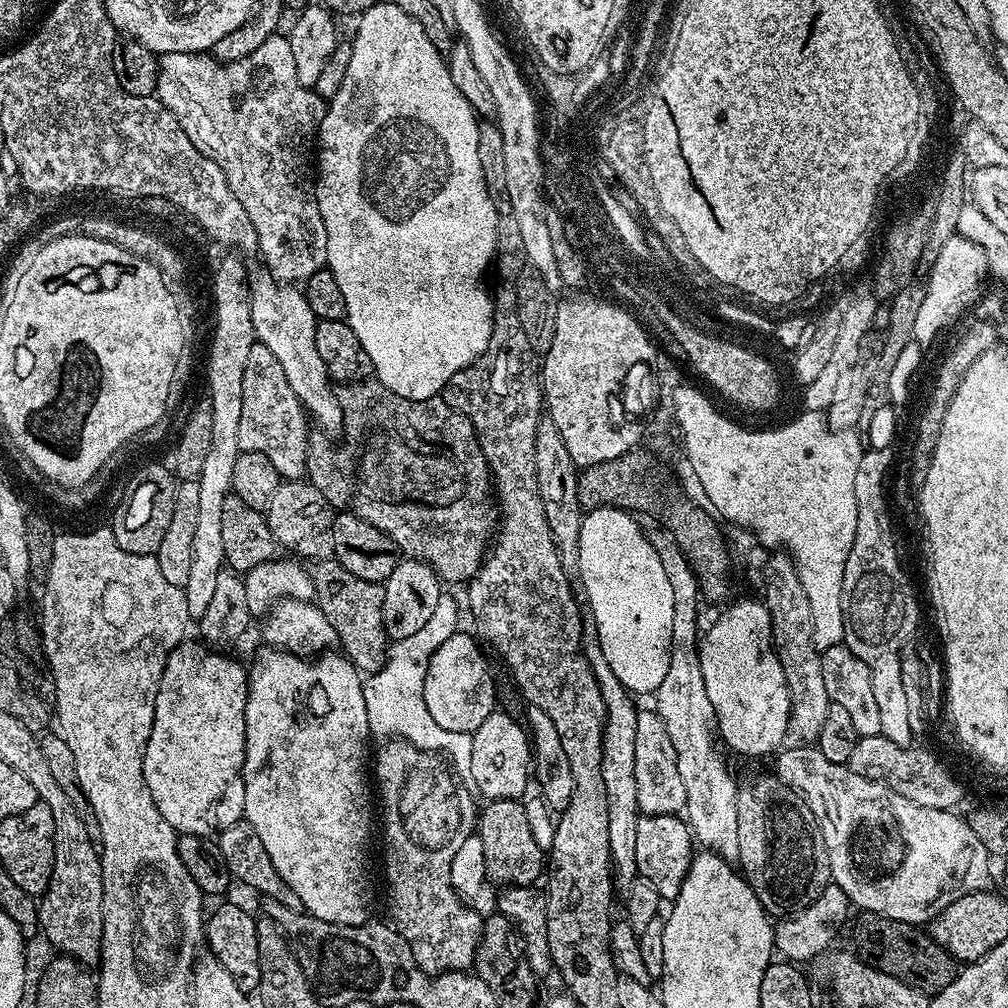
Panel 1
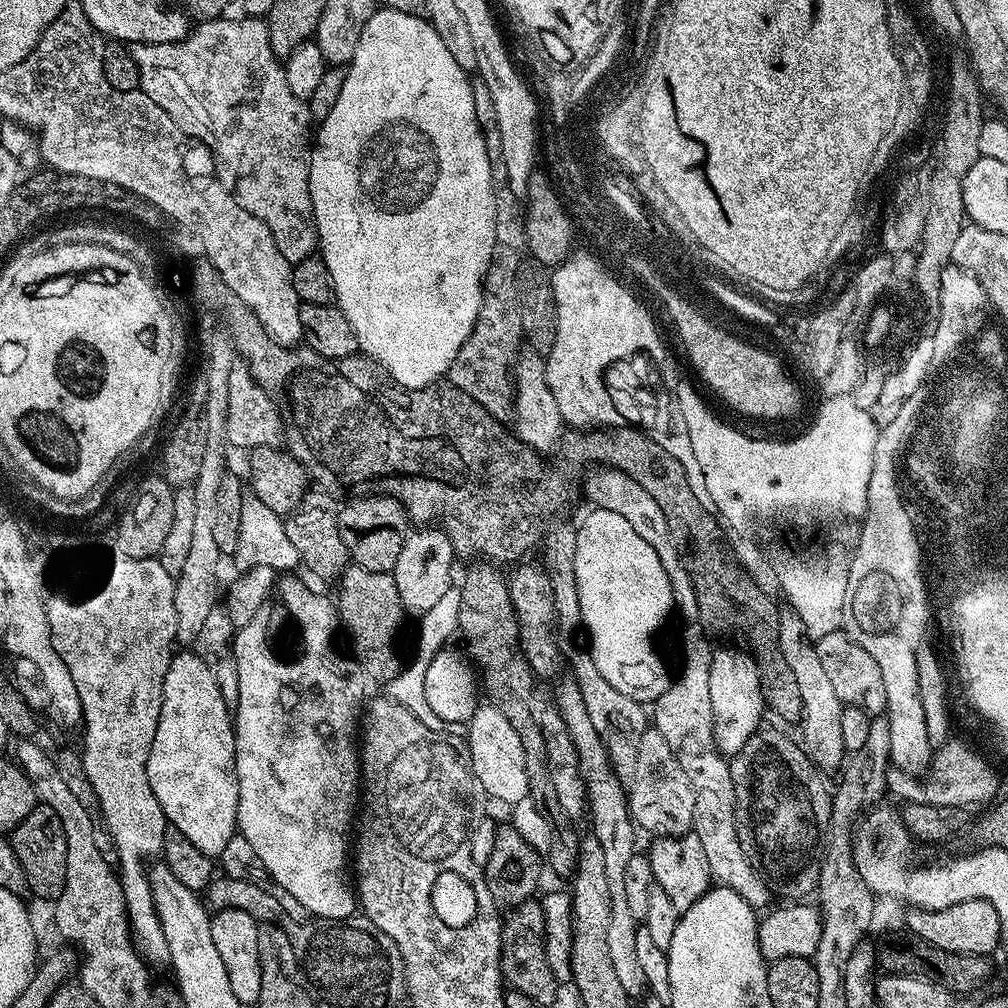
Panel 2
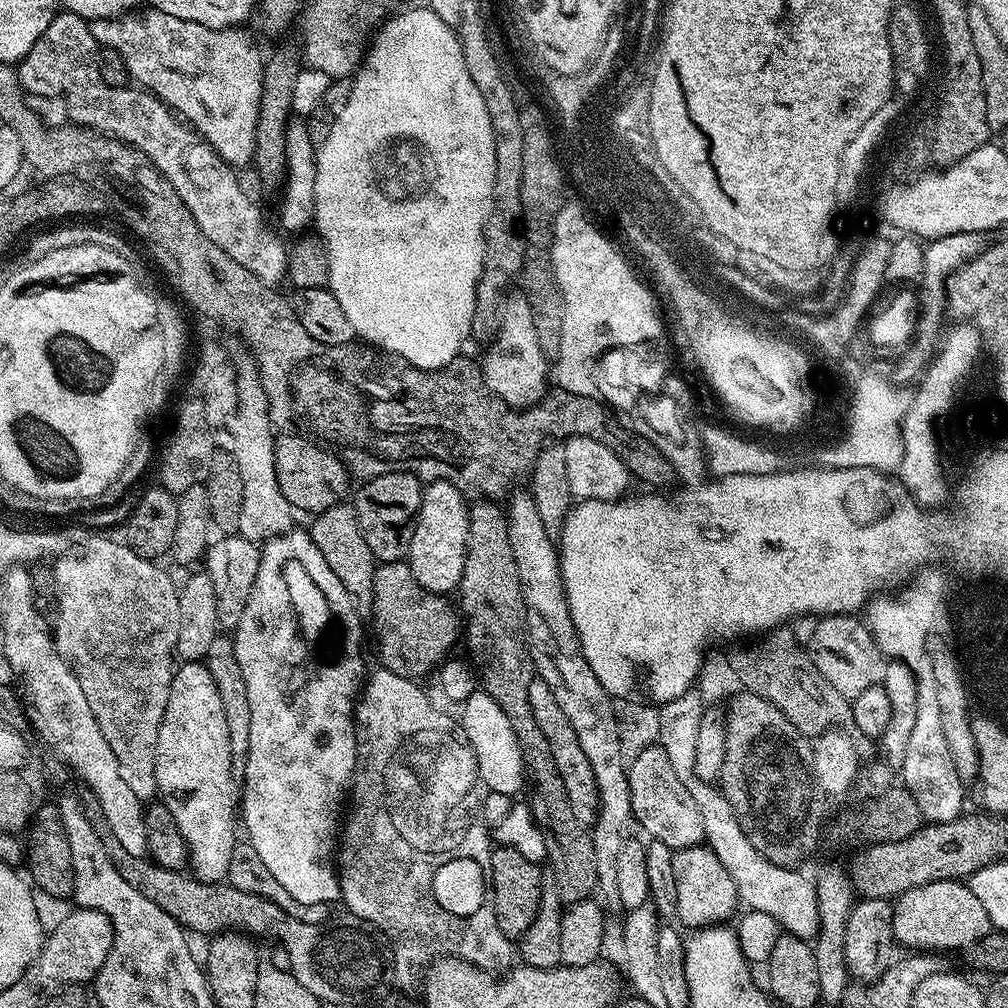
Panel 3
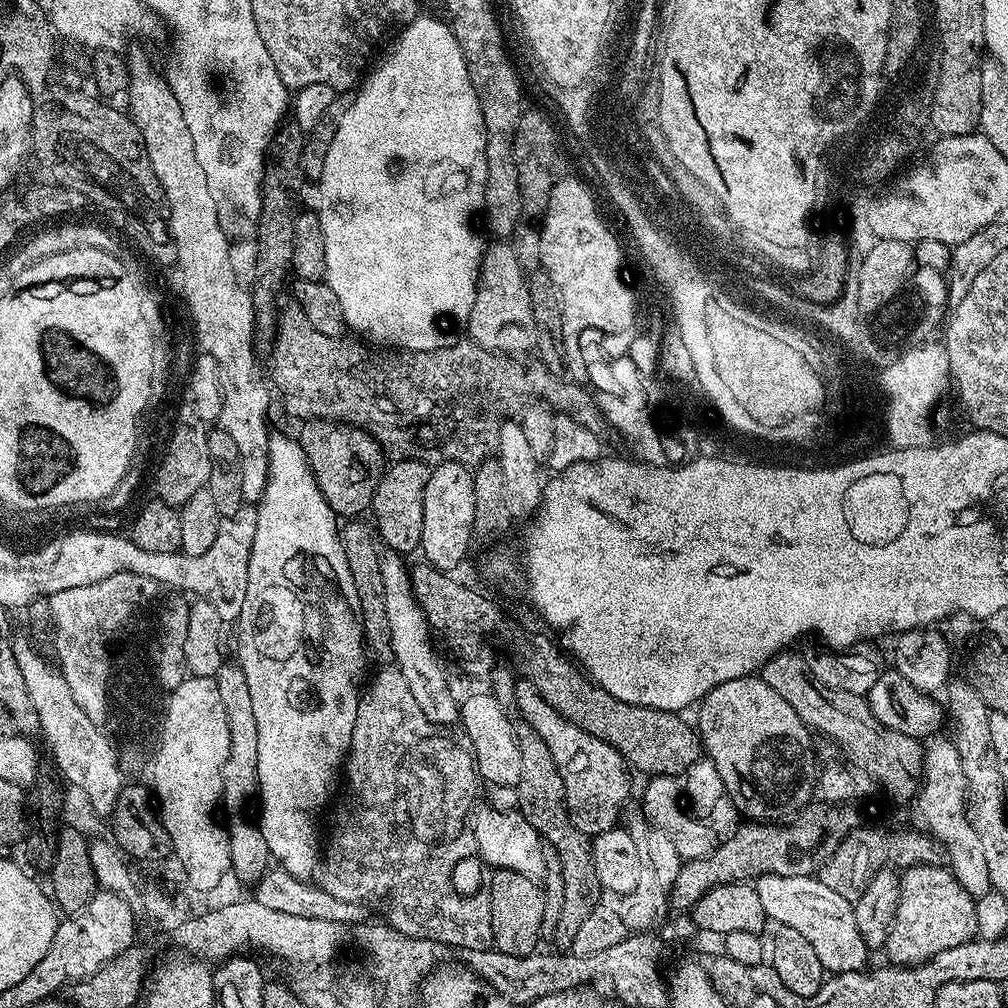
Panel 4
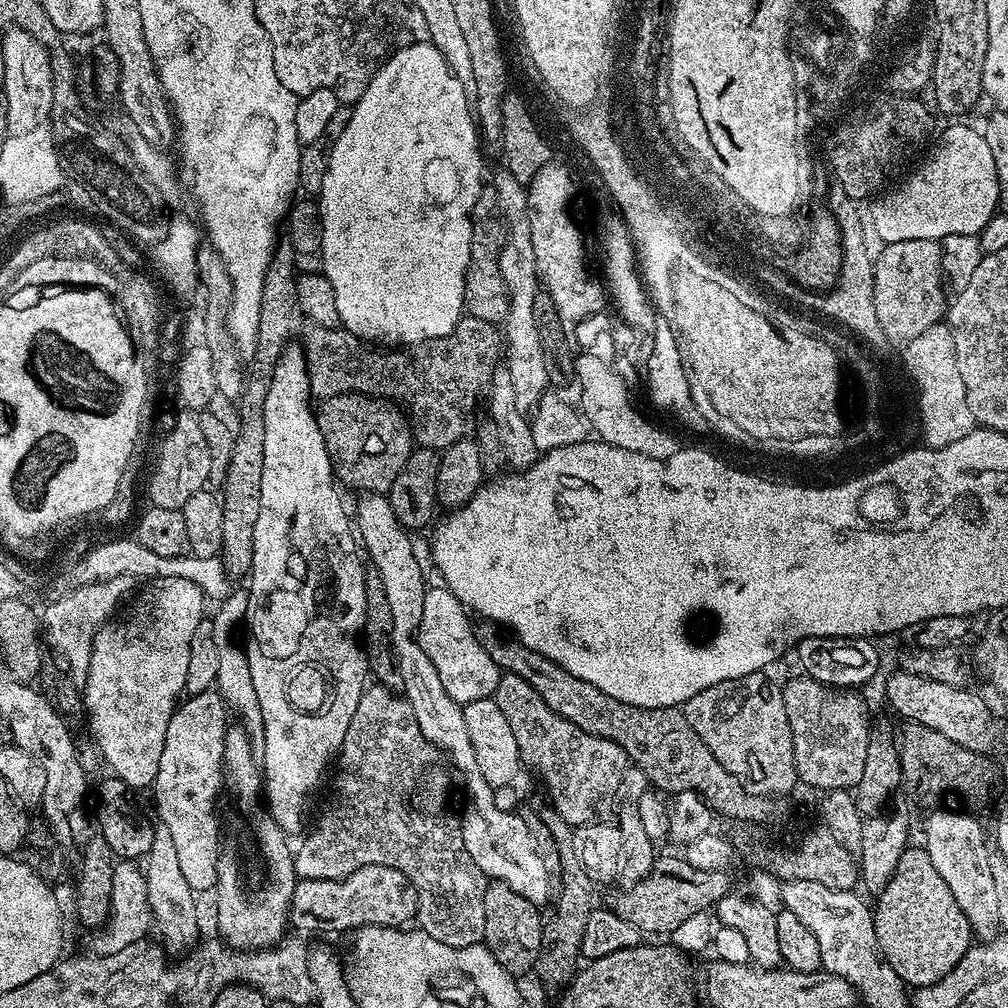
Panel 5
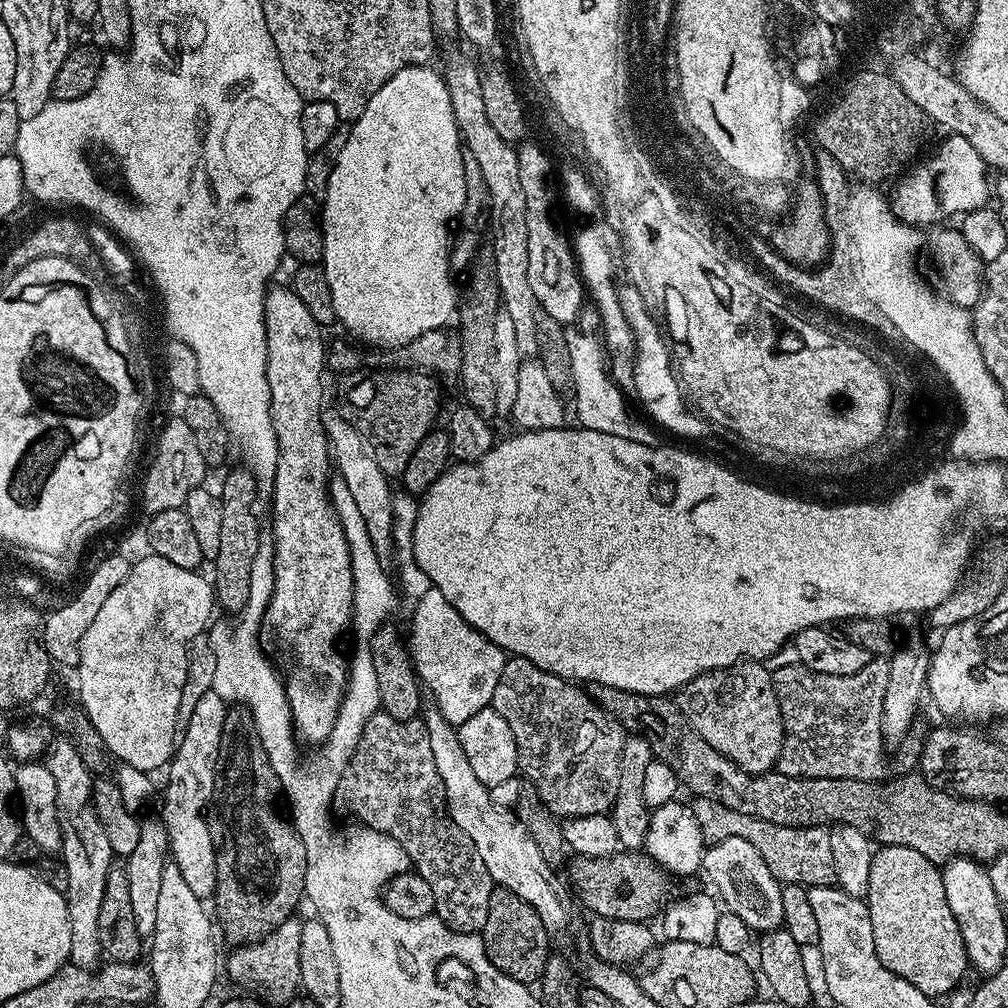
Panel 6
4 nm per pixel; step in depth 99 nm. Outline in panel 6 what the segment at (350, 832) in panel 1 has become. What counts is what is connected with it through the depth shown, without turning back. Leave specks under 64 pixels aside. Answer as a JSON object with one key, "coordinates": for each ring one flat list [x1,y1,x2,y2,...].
{"coordinates":[[269,287,264,293,264,329,266,330,266,382,270,382,270,410,272,411,272,425,274,434,278,442,278,462,276,463,276,473,270,485,272,491,272,540,274,545,274,555,272,558,272,569,276,571,274,586,272,587,272,597,268,600,268,607,264,609,263,627,268,628,268,636,272,639,272,644,276,648,288,648,288,664,292,667,292,682,288,684,288,707,292,710,292,722,297,733,309,736,312,740,323,742,327,740,330,730,336,721,336,715,340,709,340,703,344,697,344,692,348,688,348,665,350,663,346,652,340,649,340,635,349,631,352,622,352,591,354,582,352,581,352,555,350,546,346,542,346,534,342,530,340,520,336,517,336,509,332,507,330,495,330,453,328,451,328,435,324,433,324,418,322,409,324,404,324,372,326,373,326,343,321,324,316,321,314,314,306,310,302,298,293,292,291,287,284,288]]}

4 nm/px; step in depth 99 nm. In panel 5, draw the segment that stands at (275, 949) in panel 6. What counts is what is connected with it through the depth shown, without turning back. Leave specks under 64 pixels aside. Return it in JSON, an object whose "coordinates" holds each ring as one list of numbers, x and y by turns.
{"coordinates":[[229,723,226,734,224,735,224,770,223,779,232,788,237,788,236,804,240,807,242,815,248,819,248,824,252,827,252,832,256,835,258,844,261,848,260,854,266,862,268,872,264,878,264,885,255,894,250,894,244,889,244,884,240,881,240,856,234,849,228,846,221,847,220,857,218,858,218,878,214,889,216,896,216,928,219,939,223,940,229,948,238,948,241,950,259,950,267,948,273,944,280,943,285,939,286,933,290,928,290,913,292,910,292,899,296,889,296,861,294,859,293,849,288,849,289,837,283,830,276,825,274,818,269,816,265,805,262,803,262,789,264,787,264,777,262,775,262,764,258,759,257,749,244,729,243,723]]}

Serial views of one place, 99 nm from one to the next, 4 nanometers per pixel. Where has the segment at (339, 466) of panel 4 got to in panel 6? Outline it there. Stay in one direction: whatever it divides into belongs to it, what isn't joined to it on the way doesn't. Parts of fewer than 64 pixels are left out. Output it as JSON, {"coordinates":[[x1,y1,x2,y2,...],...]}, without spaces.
{"coordinates":[[415,370,372,372,364,376,348,392,346,415,374,446,374,459,390,478,399,477,410,462,410,454,418,450,418,442,433,431,440,412,440,388,437,377]]}

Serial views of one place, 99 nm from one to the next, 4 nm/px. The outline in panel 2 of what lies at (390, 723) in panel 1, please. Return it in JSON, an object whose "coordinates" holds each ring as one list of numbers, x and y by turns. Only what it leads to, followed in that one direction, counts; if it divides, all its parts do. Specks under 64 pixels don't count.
{"coordinates":[[453,586,450,590,446,590,446,595,431,610,426,610,424,616,419,617,418,624,420,629,416,632,416,648,420,653,411,661,405,663,403,671,399,672,394,679,389,680,386,685,387,695,398,701,402,706,406,706,406,710,410,710,418,718,418,722,422,722,431,728,443,729,445,723,442,718,434,714,434,710,430,708,426,700,426,670,430,666,432,656,436,652,442,651,449,643,451,636,457,635,460,627,460,607,462,606,462,598,460,597,459,587]]}

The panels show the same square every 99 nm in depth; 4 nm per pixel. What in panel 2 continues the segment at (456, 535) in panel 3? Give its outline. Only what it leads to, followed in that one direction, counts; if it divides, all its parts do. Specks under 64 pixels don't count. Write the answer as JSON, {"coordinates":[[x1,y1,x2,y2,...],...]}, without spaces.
{"coordinates":[[420,526,409,531,402,546,402,554,398,554,398,562,391,570,398,586,398,598,409,617,424,616,426,610,431,610,446,595,446,590,453,588,452,560,454,561,452,543,443,527]]}

